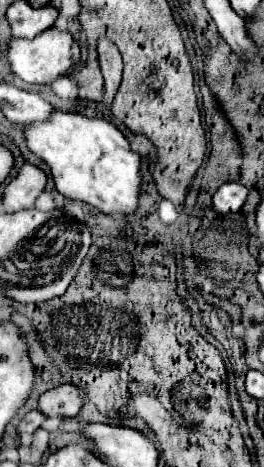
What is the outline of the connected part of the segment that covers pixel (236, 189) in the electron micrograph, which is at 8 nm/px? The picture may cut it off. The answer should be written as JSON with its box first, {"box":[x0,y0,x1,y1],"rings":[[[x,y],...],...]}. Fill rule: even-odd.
{"box":[211,182,247,214],"rings":[[[227,182],[223,184],[215,194],[213,194],[213,202],[211,202],[211,208],[217,212],[217,214],[233,214],[233,212],[239,212],[245,198],[247,198],[247,188],[241,186],[241,184],[235,184],[235,182]]]}

